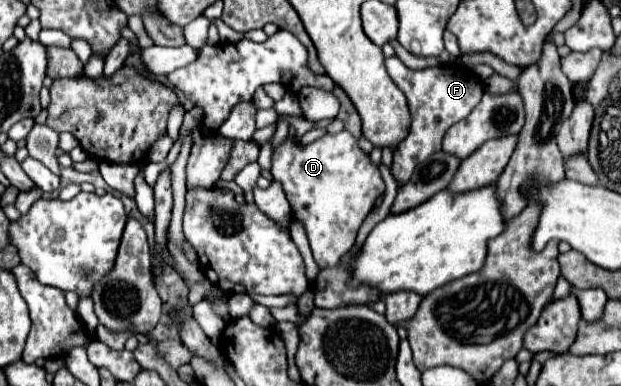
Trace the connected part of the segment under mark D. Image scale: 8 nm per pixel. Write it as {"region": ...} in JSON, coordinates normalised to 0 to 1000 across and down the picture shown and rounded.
{"region":[[[560,337],[525,347],[493,378],[473,373],[473,352],[464,352],[438,399],[438,456],[454,477],[473,565],[490,575],[506,674],[515,694],[541,689],[570,637],[580,580],[618,503],[609,435],[576,383],[573,358]]]}

